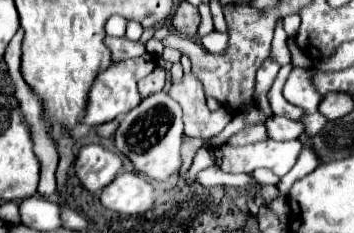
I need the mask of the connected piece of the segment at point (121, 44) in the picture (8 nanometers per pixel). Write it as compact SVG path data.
M107 35L105 45L111 51L111 61L113 63L119 63L119 61L125 61L125 59L131 59L131 57L137 57L137 55L145 53L143 43L139 43L139 41L133 43L127 37L109 37Z

